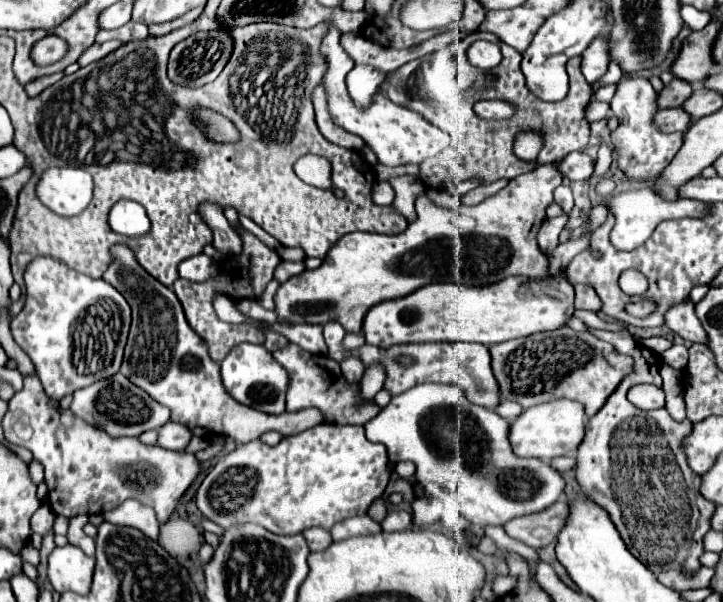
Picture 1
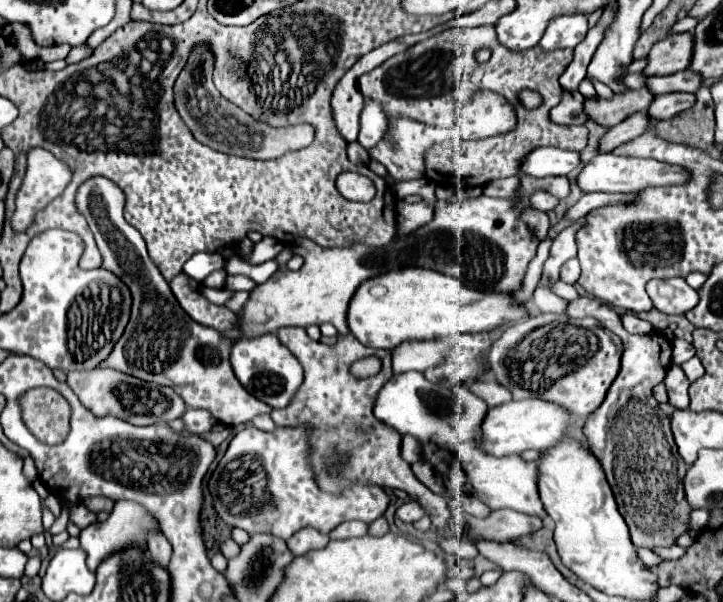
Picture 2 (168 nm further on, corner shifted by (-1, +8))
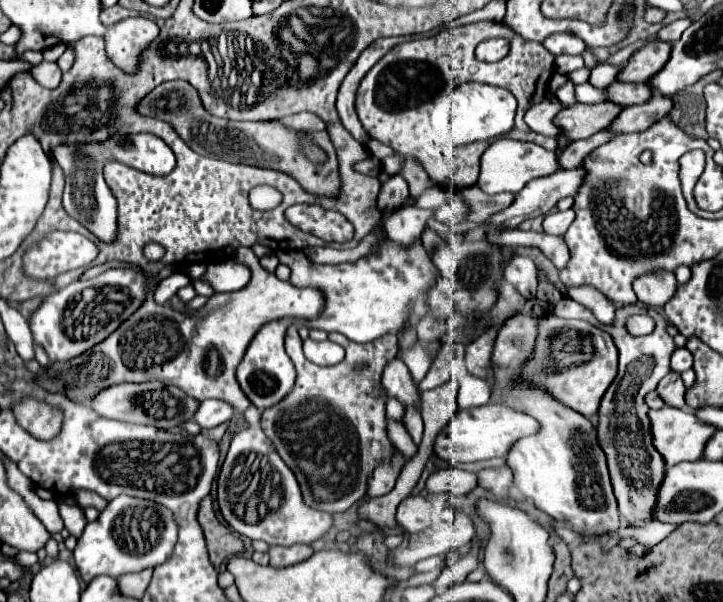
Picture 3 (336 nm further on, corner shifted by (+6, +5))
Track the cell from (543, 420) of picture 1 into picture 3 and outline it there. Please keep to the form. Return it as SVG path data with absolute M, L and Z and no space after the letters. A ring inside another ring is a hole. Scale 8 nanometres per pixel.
M488 403L482 407L472 407L472 409L462 409L460 413L454 415L454 419L448 423L448 427L438 435L434 451L438 457L454 463L476 463L476 461L486 461L492 457L506 457L512 445L528 435L538 433L540 423L518 409L512 409L510 405L504 403Z

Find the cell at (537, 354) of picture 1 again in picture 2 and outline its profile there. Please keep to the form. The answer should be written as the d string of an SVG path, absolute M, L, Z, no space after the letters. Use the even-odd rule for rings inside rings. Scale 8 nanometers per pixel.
M537 314L531 316L529 320L521 320L509 326L493 342L489 350L489 364L491 370L495 372L497 382L513 392L513 400L539 398L563 406L563 410L567 410L573 418L585 418L601 406L611 382L619 374L621 344L595 318L575 320L569 318L567 314Z

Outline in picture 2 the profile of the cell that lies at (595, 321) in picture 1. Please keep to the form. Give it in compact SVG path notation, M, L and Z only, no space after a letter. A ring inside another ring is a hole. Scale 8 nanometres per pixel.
M553 284L553 288L551 288L553 292L557 292L561 298L565 298L565 300L573 300L573 298L578 298L578 292L571 284Z

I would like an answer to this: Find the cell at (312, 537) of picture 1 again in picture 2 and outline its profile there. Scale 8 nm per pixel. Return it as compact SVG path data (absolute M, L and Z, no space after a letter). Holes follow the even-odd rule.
M303 528L299 530L299 534L293 534L287 540L287 548L295 554L295 556L303 556L311 550L321 550L323 546L327 546L329 536L327 534L319 534L313 528Z

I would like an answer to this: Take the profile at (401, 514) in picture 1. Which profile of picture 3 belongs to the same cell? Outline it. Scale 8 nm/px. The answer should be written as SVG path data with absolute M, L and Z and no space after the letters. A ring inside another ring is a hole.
M406 497L396 511L396 521L406 533L418 533L430 525L430 503L424 497Z

